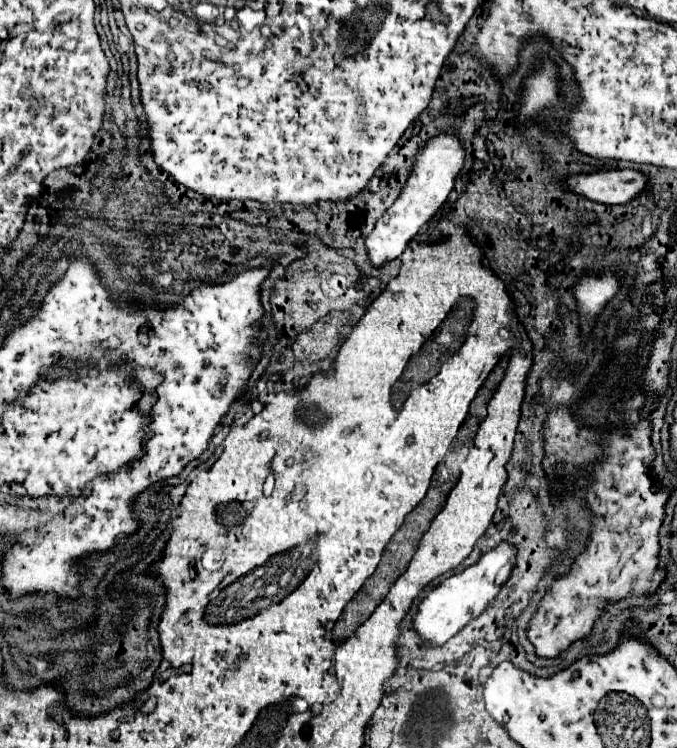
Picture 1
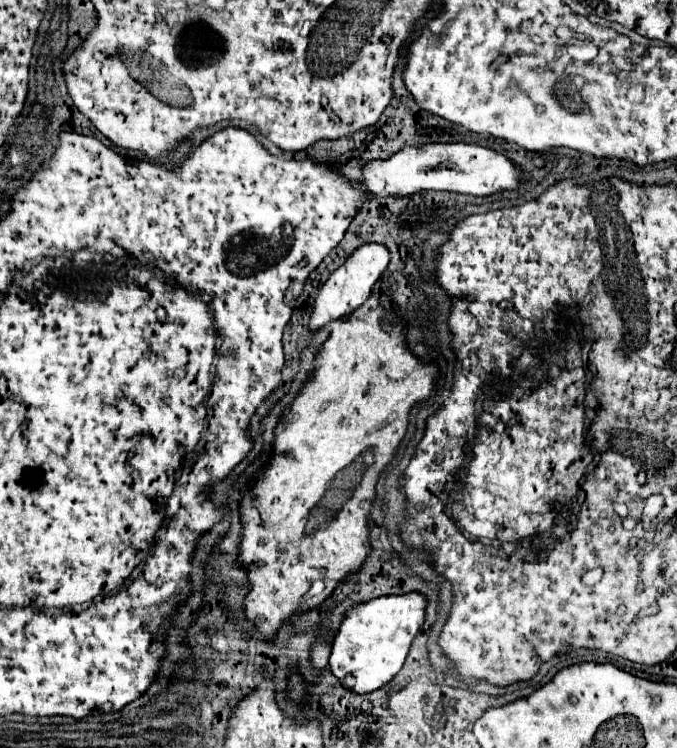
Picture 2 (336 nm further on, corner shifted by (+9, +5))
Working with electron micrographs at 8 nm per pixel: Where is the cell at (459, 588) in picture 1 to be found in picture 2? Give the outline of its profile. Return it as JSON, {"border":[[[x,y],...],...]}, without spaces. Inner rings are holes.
{"border":[[[410,591],[404,595],[386,595],[366,605],[358,605],[346,613],[338,635],[332,641],[330,671],[348,687],[348,675],[352,675],[352,689],[356,693],[370,693],[386,685],[406,663],[410,645],[426,619],[426,595]]]}

